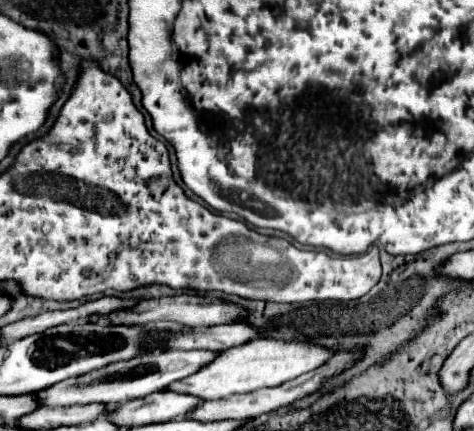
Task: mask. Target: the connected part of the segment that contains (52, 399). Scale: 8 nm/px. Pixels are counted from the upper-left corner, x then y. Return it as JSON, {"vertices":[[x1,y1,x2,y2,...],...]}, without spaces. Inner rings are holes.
{"vertices":[[169,350,161,354,133,358,129,362,117,362,101,370,93,370,89,374,83,374,81,378,59,382,59,386,41,390,37,394,45,394,45,406,73,406,73,404,93,404,93,402,119,404,129,398,143,398,147,394,165,390,171,382,183,380,199,372,203,366,211,364,217,356,219,354,213,350]]}

